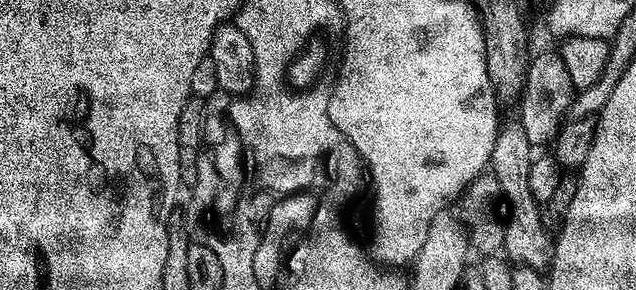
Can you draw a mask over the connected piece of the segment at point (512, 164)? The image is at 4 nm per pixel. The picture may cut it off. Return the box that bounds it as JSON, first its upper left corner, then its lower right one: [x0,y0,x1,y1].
[489,120,552,271]

